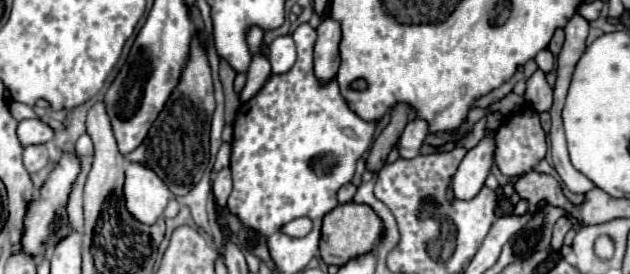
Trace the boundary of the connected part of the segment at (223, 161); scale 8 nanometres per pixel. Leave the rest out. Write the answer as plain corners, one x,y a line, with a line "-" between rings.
224,142
218,150
218,158
216,158
216,164
214,164
214,172
220,172
222,168
226,168
230,164
230,144

